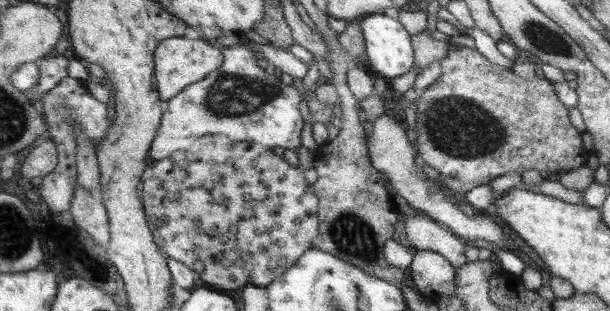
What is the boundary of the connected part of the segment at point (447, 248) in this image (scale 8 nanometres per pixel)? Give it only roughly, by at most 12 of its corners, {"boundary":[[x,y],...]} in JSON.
{"boundary":[[404,215],[406,241],[453,268],[467,263],[463,243],[425,215]]}

